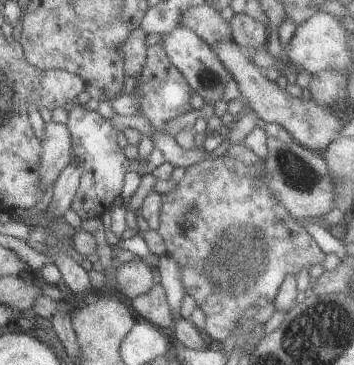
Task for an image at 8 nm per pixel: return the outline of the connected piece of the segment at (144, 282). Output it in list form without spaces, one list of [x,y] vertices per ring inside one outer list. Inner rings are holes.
[[[134,258],[117,266],[114,271],[115,285],[128,301],[145,293],[153,284],[151,271],[141,258]]]

